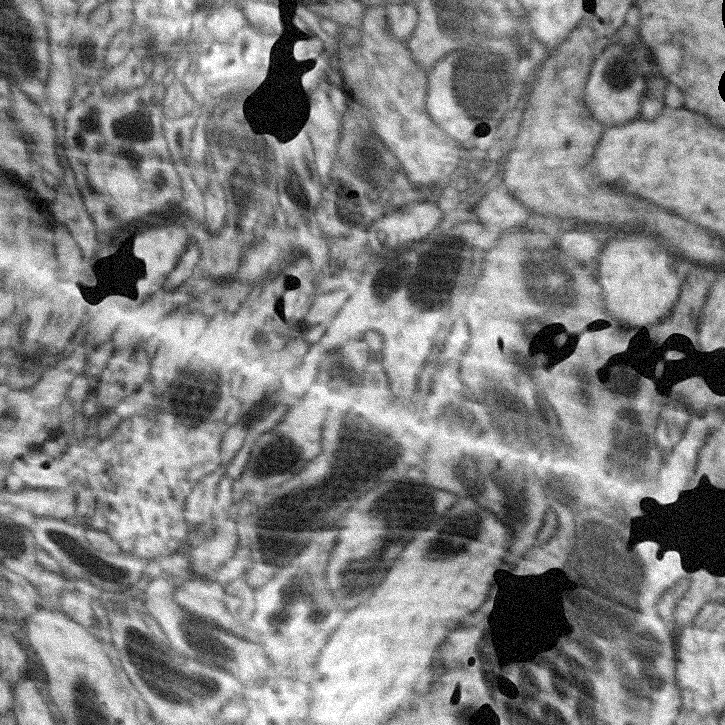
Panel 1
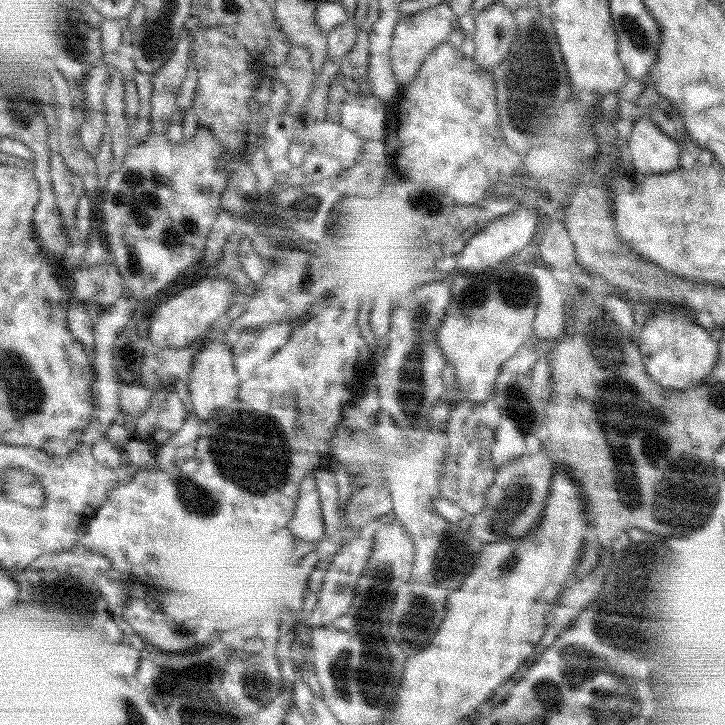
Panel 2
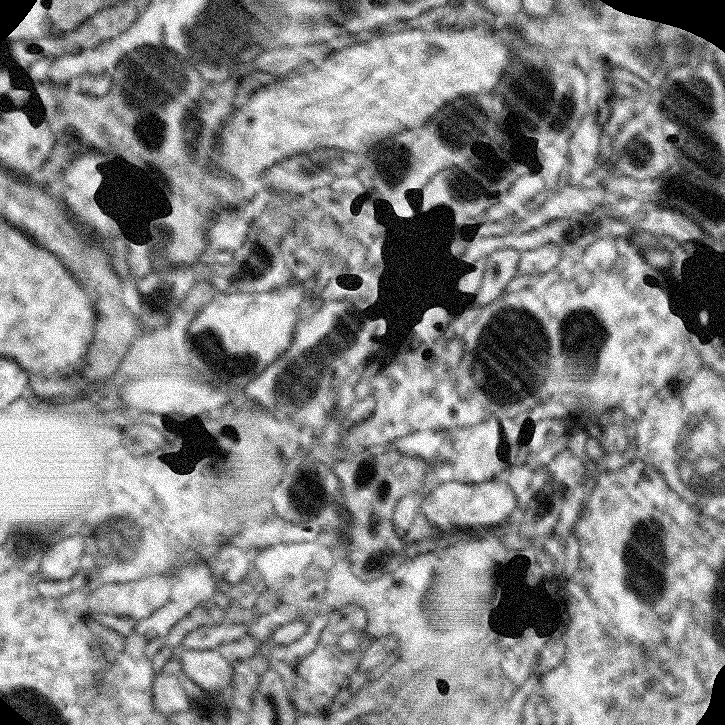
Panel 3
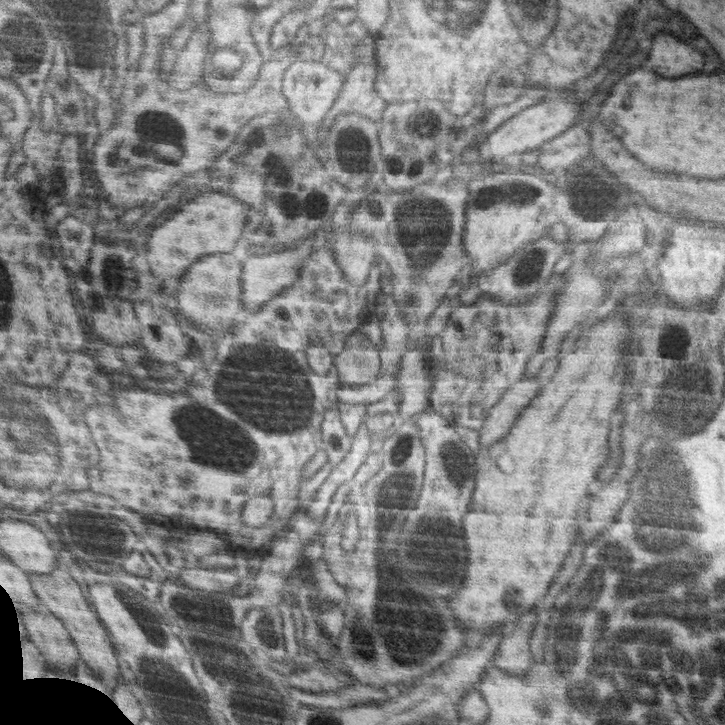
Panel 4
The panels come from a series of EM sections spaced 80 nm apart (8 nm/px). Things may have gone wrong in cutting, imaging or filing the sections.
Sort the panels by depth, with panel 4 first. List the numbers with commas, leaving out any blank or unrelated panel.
4, 3, 2, 1

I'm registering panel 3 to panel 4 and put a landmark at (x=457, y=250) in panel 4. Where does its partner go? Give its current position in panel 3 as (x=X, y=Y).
(x=286, y=341)

